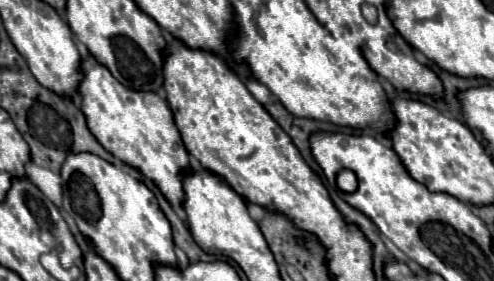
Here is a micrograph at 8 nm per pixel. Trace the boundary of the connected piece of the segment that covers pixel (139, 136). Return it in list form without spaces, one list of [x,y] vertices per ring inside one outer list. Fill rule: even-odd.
[[[89,52],[81,60],[81,72],[83,80],[79,82],[77,92],[81,96],[81,110],[93,136],[113,156],[127,162],[129,166],[139,168],[159,186],[163,196],[173,206],[179,206],[183,202],[181,174],[189,170],[189,154],[183,146],[167,102],[155,92],[141,92],[123,86],[107,70],[107,66],[95,62],[95,56]]]

